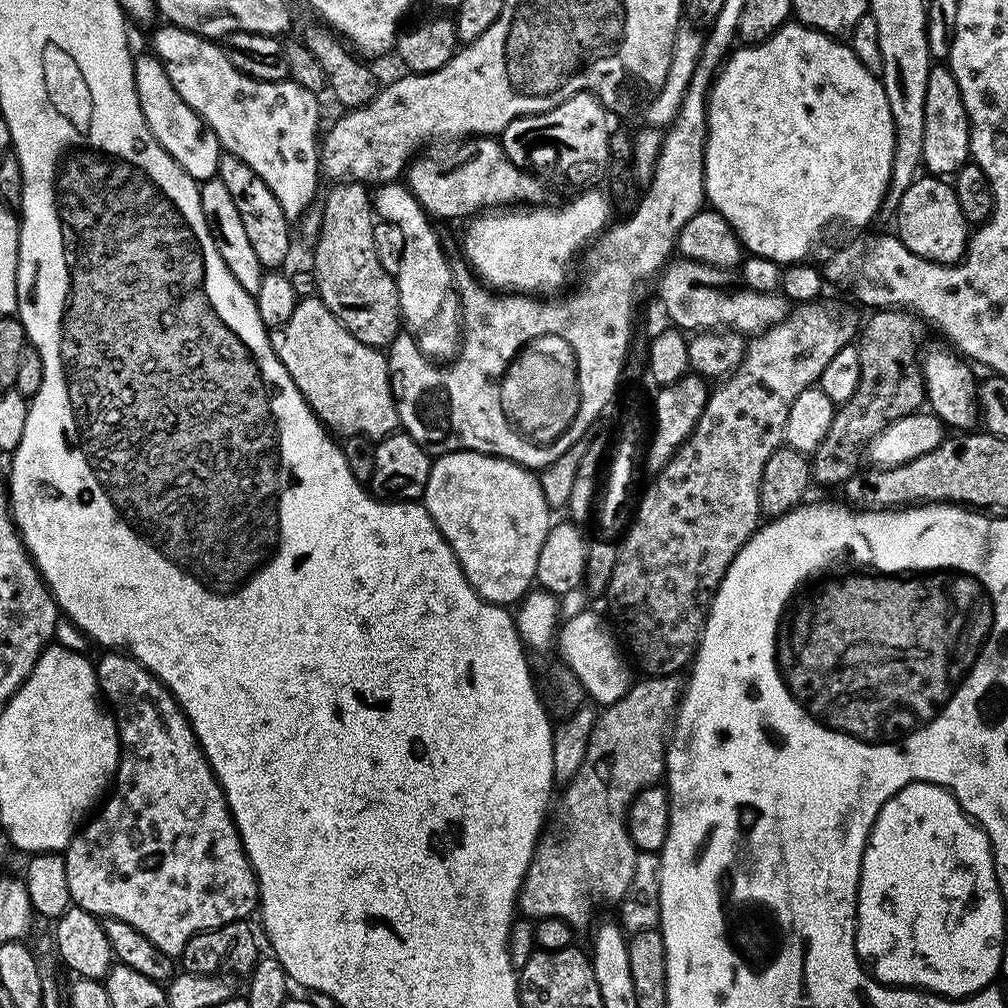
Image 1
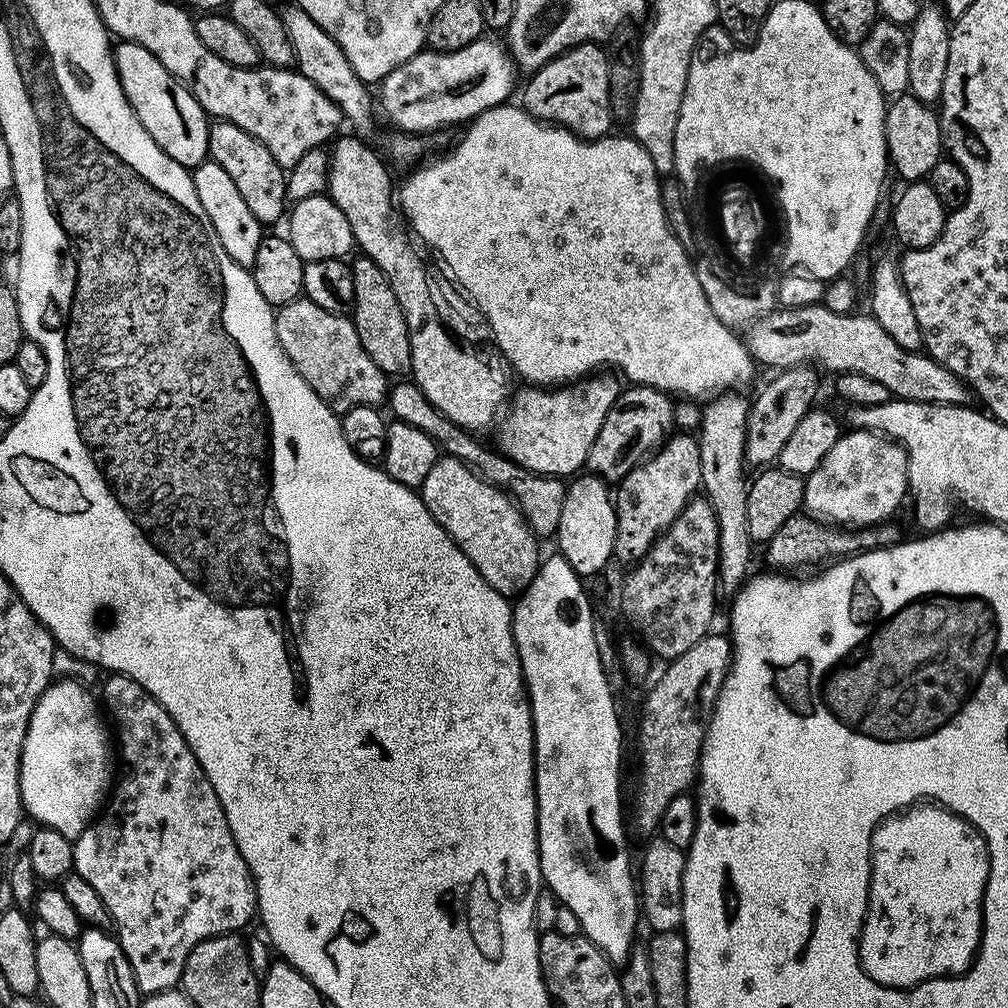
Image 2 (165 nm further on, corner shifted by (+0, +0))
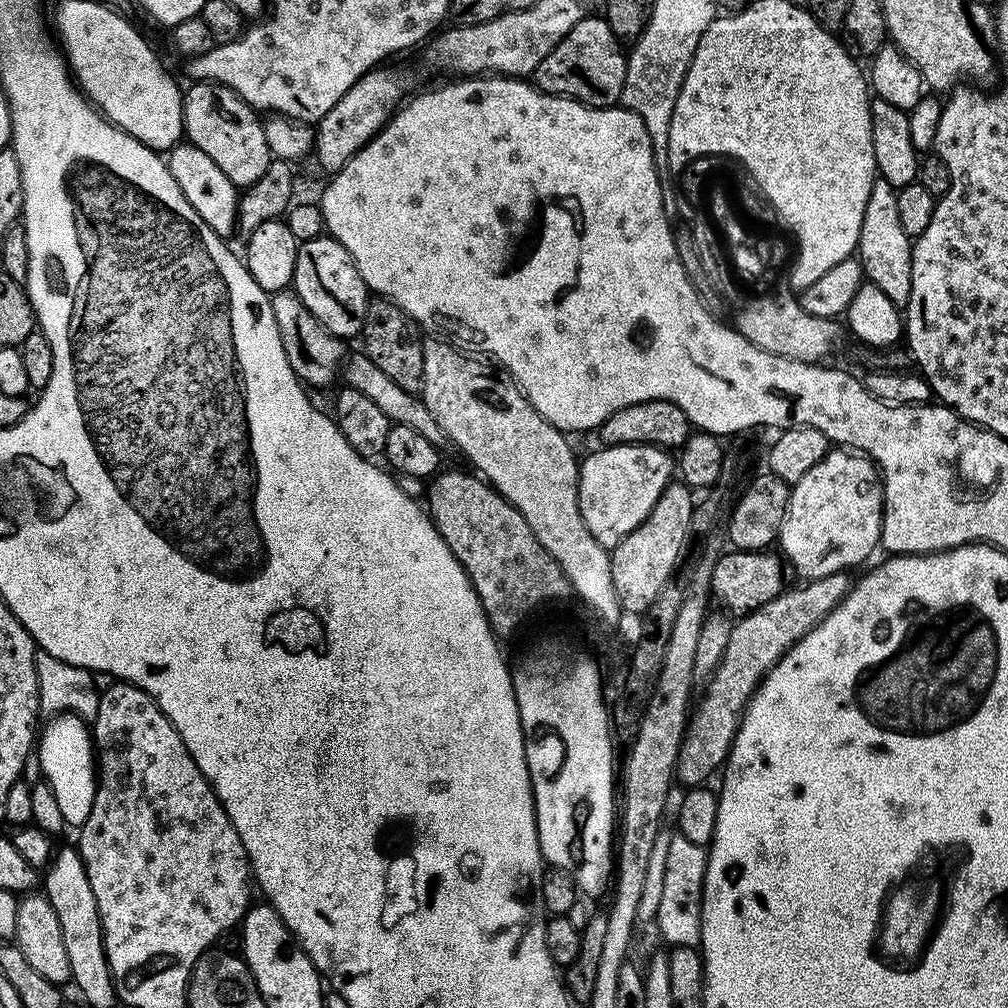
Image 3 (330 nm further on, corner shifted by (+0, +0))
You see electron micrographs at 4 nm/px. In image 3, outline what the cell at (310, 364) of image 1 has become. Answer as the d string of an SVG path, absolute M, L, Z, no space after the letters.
M285 290L271 293L274 322L278 322L278 334L282 338L282 346L286 350L286 358L295 370L296 376L305 385L313 384L316 388L324 388L332 384L341 375L346 359L345 341L339 336L330 334L310 310L296 297L295 291Z

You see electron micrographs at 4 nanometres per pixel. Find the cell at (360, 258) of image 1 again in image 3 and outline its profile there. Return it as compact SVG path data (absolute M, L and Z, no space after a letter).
M383 298L369 299L366 310L366 322L362 333L362 350L374 362L374 366L382 369L402 390L420 392L422 386L422 350L425 337L420 336L421 325L413 320L406 310L402 310L394 302Z

